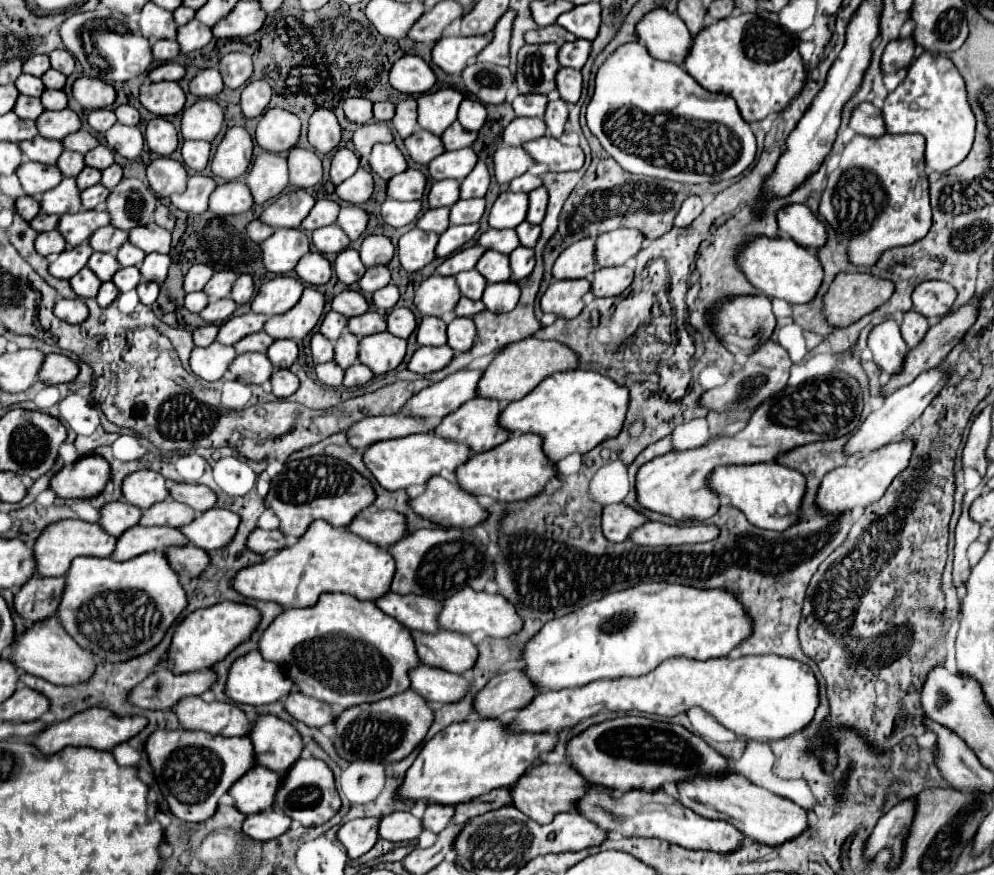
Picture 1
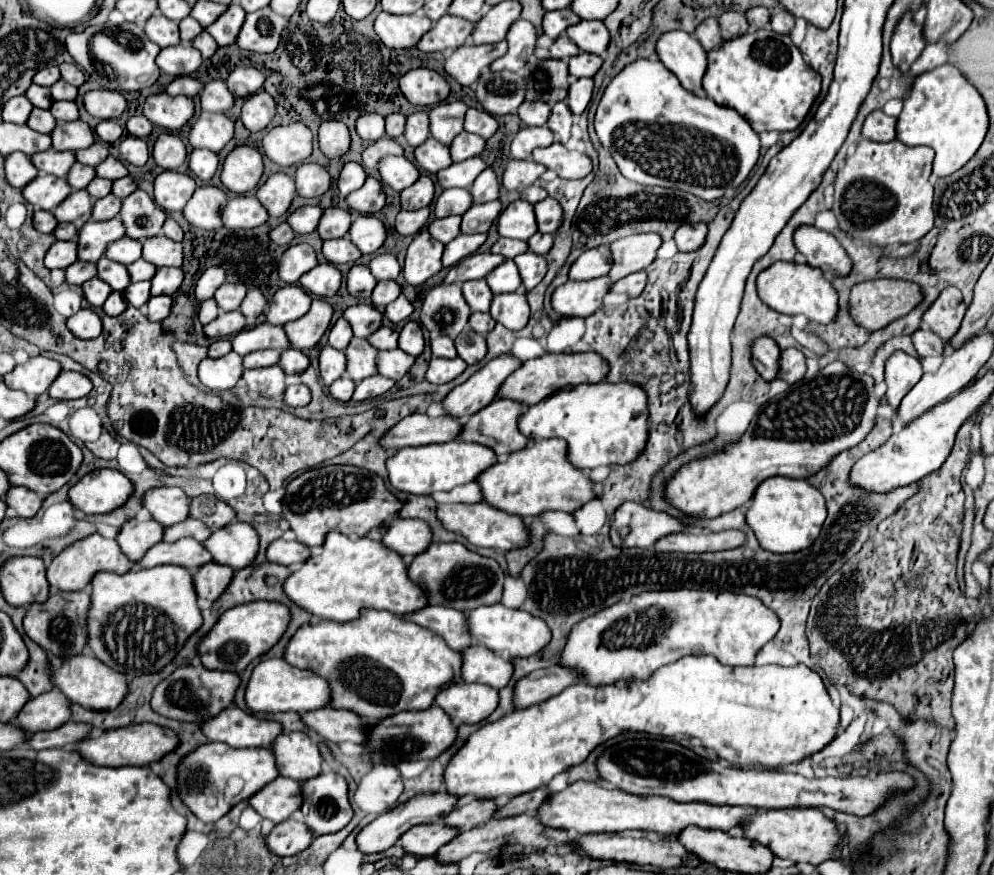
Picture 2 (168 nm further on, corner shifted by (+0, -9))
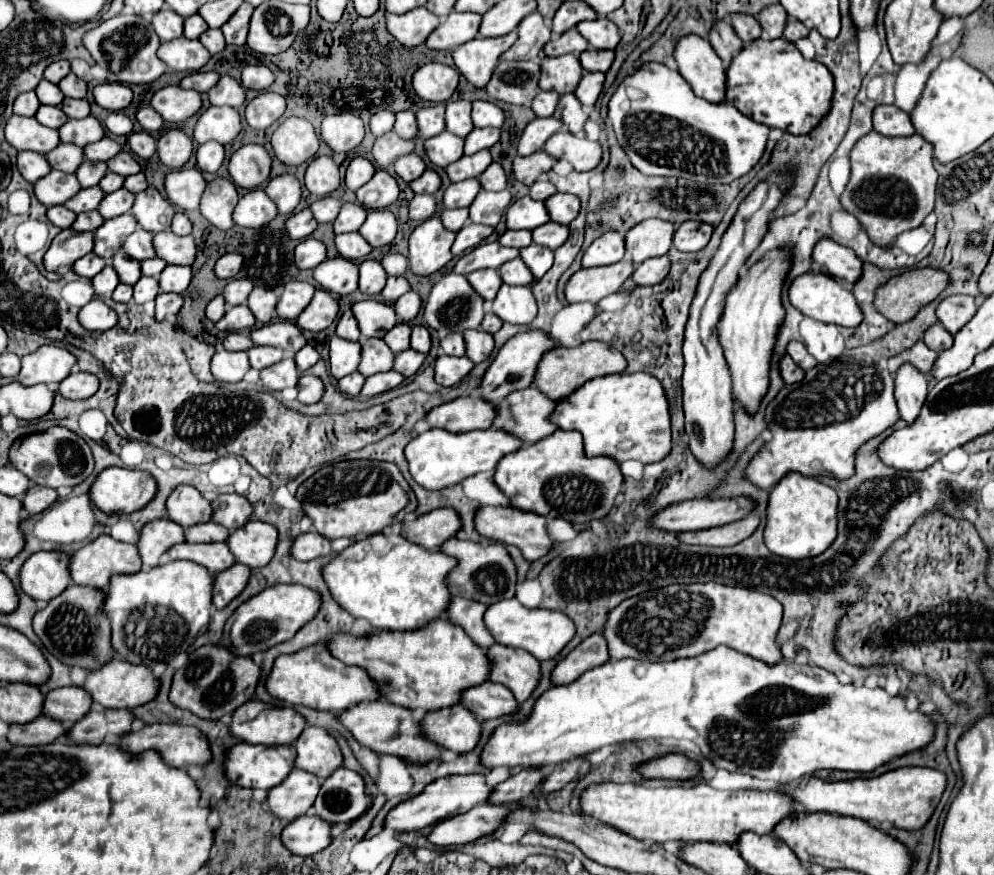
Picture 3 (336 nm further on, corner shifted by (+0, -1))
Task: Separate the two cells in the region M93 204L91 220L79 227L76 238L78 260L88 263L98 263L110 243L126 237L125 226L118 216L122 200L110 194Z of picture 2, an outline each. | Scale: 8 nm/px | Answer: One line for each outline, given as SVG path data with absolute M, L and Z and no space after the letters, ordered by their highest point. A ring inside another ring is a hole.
M110 194L102 199L94 200L93 204L91 220L103 222L118 217L122 207L122 200L116 195Z
M119 216L103 222L87 221L79 227L76 238L78 260L98 263L109 244L122 239L122 237L126 237L126 230Z

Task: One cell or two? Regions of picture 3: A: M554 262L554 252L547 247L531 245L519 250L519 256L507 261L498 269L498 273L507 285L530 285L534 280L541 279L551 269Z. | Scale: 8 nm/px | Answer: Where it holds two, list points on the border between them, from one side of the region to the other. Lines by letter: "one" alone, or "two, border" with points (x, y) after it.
A: two, border (519, 255), (527, 267), (534, 279)

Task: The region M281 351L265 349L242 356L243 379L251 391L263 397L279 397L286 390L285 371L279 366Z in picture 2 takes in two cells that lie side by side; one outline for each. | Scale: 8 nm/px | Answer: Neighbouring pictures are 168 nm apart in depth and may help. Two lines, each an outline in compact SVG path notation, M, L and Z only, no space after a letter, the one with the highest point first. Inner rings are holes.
M265 349L248 353L248 355L242 356L244 370L272 367L272 365L279 363L280 357L281 351L277 349Z
M279 364L259 369L246 369L243 379L251 391L257 391L263 397L279 397L286 390L285 371Z

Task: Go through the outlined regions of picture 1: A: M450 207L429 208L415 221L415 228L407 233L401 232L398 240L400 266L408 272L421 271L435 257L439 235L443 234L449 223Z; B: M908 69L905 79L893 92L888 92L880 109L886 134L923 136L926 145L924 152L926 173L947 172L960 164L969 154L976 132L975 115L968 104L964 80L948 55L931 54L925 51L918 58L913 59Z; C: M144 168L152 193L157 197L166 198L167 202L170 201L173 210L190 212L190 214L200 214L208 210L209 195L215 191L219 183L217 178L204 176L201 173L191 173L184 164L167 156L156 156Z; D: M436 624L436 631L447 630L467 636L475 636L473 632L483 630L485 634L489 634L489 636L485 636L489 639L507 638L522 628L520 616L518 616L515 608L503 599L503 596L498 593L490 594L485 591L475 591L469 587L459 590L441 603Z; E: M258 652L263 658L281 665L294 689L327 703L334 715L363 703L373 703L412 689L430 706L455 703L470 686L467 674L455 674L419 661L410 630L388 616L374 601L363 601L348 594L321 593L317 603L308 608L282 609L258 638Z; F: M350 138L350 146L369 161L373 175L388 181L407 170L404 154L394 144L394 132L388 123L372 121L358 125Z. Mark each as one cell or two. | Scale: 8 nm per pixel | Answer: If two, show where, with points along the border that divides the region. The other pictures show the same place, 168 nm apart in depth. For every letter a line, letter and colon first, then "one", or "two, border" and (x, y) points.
A: two, border (415, 227), (424, 231), (432, 231), (438, 235)
B: one
C: two, border (191, 173), (183, 190), (171, 193), (166, 199)
D: one
E: two, border (421, 664), (414, 665), (407, 671), (410, 688)
F: two, border (391, 142), (379, 141), (370, 149), (367, 158)

